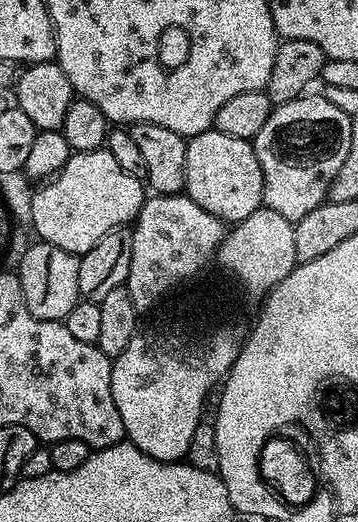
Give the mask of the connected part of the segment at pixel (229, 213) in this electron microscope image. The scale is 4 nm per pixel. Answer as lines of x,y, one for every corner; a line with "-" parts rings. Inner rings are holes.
211,130
189,137
186,149
188,166
184,192
192,198
192,202
196,202
196,206
204,206
208,214
224,222
247,220
257,208
263,207
264,178
251,141

